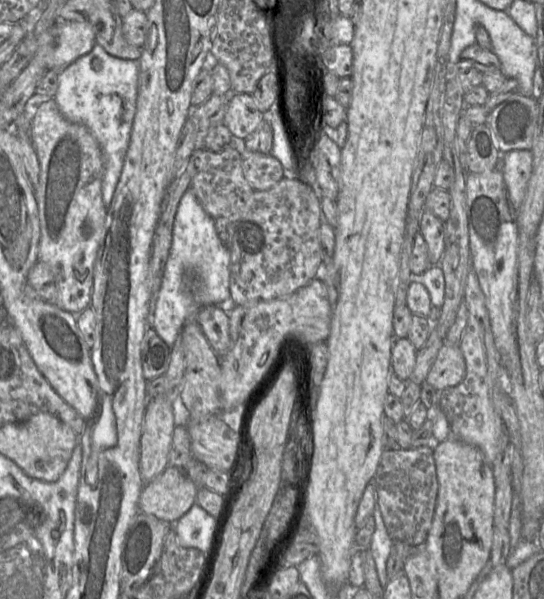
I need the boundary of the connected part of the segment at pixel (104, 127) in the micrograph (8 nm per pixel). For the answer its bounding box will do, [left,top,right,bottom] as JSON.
[54,44,139,208]

